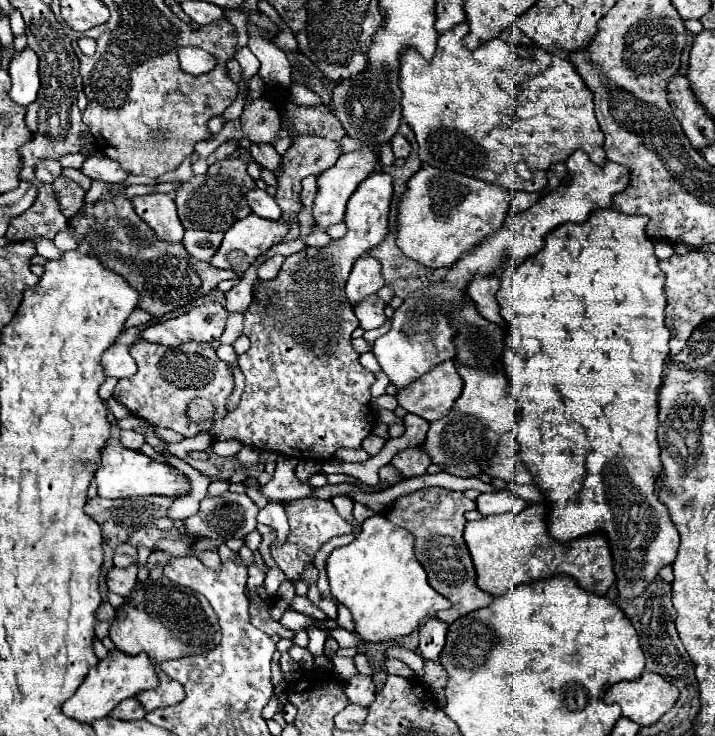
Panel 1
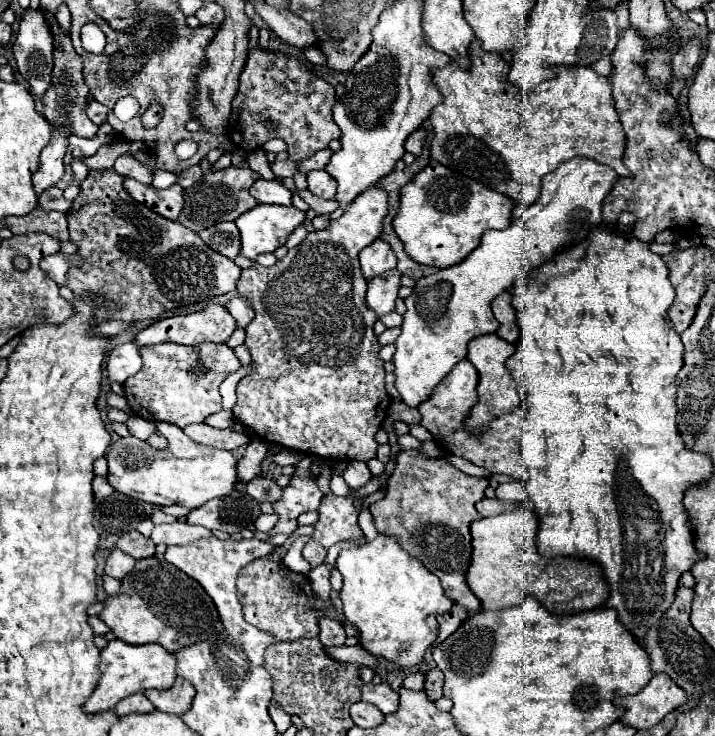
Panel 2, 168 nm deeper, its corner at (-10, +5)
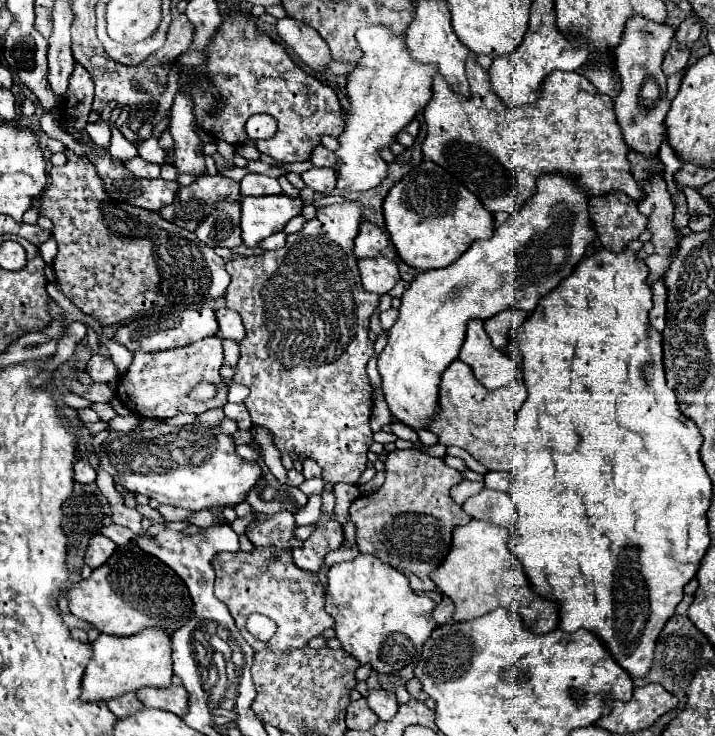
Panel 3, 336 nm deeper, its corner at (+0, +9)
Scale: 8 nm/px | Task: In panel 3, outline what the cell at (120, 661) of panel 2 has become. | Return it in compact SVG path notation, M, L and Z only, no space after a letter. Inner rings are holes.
M144 630L142 634L134 634L128 638L100 634L92 644L92 658L84 672L82 680L82 700L84 702L100 702L110 700L124 692L136 692L144 686L166 688L172 678L172 650L170 636L162 634L162 630Z

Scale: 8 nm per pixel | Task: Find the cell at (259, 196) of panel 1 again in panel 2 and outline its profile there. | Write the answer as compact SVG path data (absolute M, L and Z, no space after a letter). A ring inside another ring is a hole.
M258 178L252 184L250 194L260 204L280 204L280 206L290 206L292 204L292 192L280 180Z

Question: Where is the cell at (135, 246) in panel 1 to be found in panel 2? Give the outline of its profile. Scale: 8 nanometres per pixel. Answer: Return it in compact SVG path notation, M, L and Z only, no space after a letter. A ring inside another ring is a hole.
M90 170L88 176L80 184L80 194L72 202L68 210L68 228L70 240L76 244L76 254L82 258L80 266L72 266L68 270L68 288L74 296L102 296L112 304L112 310L104 310L96 306L96 320L122 320L122 322L138 322L138 320L156 320L160 314L168 310L176 310L196 302L208 302L214 296L228 294L236 290L236 282L240 278L240 268L226 256L214 252L210 246L202 242L202 238L182 226L180 222L172 222L160 218L160 214L140 206L136 200L128 196L122 188L120 174L116 170Z

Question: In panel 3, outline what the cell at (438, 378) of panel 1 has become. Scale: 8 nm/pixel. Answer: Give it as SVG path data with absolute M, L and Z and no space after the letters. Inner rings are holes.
M454 360L442 374L440 392L438 392L438 412L434 414L428 430L438 436L438 442L444 446L458 446L470 452L488 472L492 470L510 470L506 460L506 444L510 432L516 426L516 414L526 400L524 382L516 382L502 390L486 390L472 374L470 366L460 360Z

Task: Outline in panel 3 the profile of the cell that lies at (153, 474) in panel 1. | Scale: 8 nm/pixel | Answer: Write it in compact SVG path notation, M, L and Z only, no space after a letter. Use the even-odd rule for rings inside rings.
M222 408L208 410L196 418L194 424L188 426L170 426L170 424L156 424L150 430L134 430L134 432L110 432L110 436L102 442L100 464L102 468L114 478L116 484L124 486L134 494L146 494L148 498L158 500L160 504L186 508L192 512L216 506L236 506L244 502L246 492L254 486L260 478L262 470L258 462L248 462L236 456L234 440L220 432L218 424L224 418Z

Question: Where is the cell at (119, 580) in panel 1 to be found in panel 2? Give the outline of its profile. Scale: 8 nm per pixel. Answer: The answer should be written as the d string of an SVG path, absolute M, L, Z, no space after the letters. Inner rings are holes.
M114 548L114 550L110 552L110 556L106 558L104 572L106 572L108 576L116 578L116 580L122 580L122 578L128 574L128 570L134 568L134 562L136 562L136 560L134 560L132 556L128 556L128 554L124 554L122 550Z

